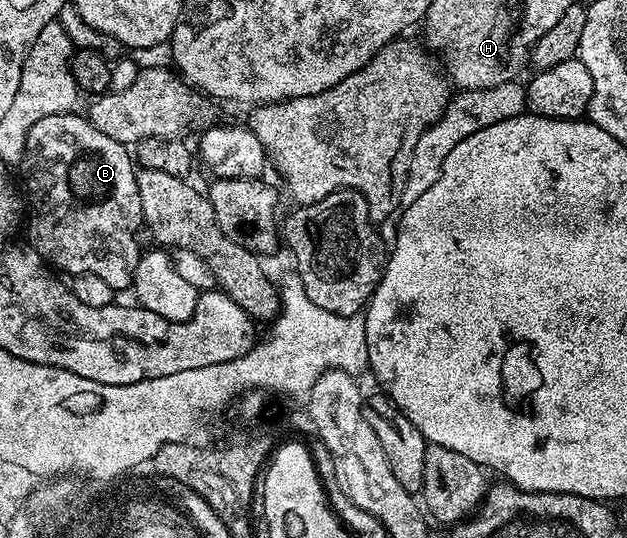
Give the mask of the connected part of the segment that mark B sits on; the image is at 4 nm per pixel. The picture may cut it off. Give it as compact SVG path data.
M77 114L43 117L27 133L26 149L19 164L21 175L25 178L23 191L28 206L29 203L33 206L33 216L27 219L27 243L41 254L50 268L58 272L66 271L69 277L95 274L107 281L116 293L128 292L143 254L137 234L143 231L145 221L143 205L139 205L135 159L126 144L107 137L107 133L95 129L88 117Z

